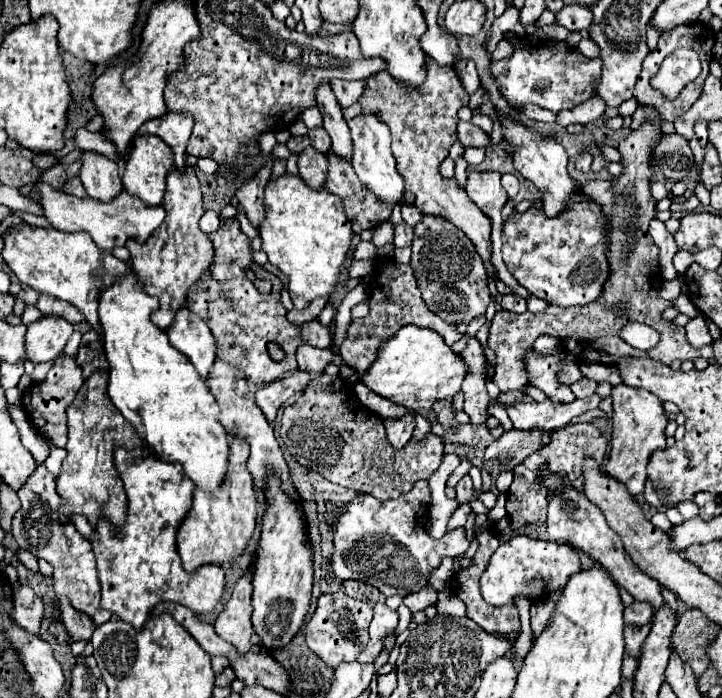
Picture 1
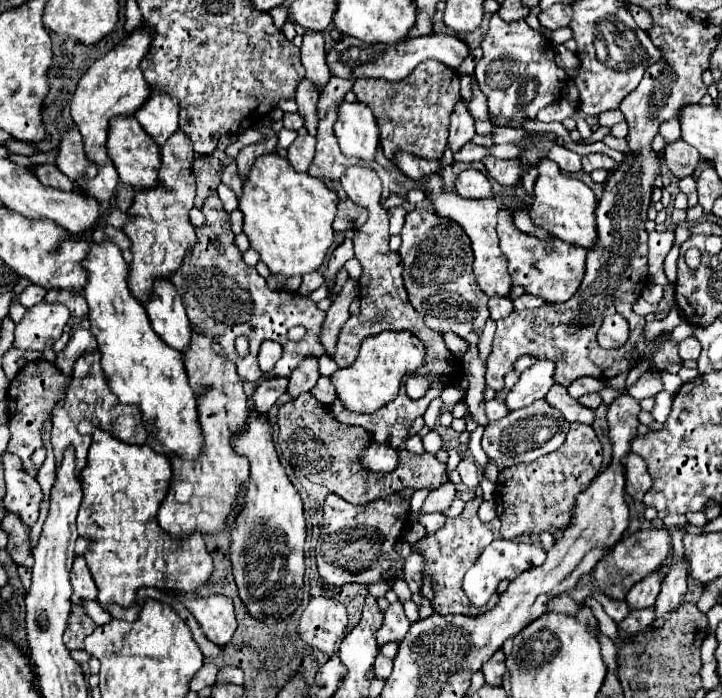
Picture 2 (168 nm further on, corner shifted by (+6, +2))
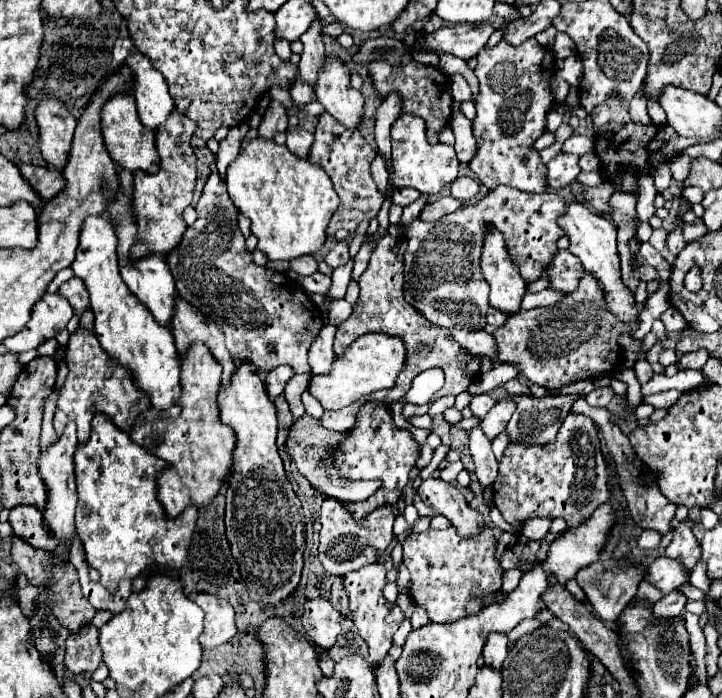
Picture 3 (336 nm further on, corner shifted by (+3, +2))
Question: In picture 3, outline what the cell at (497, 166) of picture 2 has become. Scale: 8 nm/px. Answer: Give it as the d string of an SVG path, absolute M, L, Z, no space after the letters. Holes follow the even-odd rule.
M528 38L520 46L500 42L490 50L482 48L476 58L478 66L474 72L480 80L480 92L474 98L476 118L472 120L472 132L478 150L468 166L488 190L504 184L524 192L544 192L546 164L540 160L538 150L534 150L534 142L546 132L546 114L554 106L550 90L550 80L556 72L552 52L540 46L536 38ZM504 112L512 112L512 134L502 126Z

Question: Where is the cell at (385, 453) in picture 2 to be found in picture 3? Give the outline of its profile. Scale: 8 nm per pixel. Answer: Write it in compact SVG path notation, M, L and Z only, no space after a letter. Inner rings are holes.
M366 402L360 408L356 426L352 430L348 430L348 436L342 438L334 446L334 464L338 466L342 478L380 480L382 486L376 490L376 494L372 494L372 498L364 500L362 506L356 504L356 508L362 508L362 510L350 510L352 504L346 504L346 502L342 506L348 508L348 512L354 516L354 520L368 516L368 512L372 512L380 506L386 506L386 504L396 506L396 500L400 498L400 494L408 482L408 474L414 468L418 456L420 456L420 444L412 438L410 430L406 430L406 434L400 434L400 428L396 428L394 420L392 420L390 408L380 402Z

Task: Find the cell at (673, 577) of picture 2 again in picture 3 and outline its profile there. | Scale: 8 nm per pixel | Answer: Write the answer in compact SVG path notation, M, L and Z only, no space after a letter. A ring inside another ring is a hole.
M690 518L682 520L674 528L674 538L670 546L666 548L668 558L680 558L688 570L694 568L694 564L700 560L700 544L696 542L696 536L692 534L694 522Z

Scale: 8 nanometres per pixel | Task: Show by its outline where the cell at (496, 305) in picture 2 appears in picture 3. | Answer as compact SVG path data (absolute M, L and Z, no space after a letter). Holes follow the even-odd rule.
M490 308L488 310L488 316L486 316L486 326L484 326L484 330L488 332L488 334L494 334L496 332L496 328L500 328L504 322L506 322L506 314L504 312L500 312L500 310L496 310L496 308Z

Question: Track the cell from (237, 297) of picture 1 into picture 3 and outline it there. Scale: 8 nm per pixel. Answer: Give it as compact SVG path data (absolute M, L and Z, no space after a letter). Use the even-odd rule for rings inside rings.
M216 160L210 162L210 176L202 190L202 196L196 204L198 220L186 228L184 238L180 240L180 246L168 254L166 264L172 270L176 290L178 294L196 306L208 322L214 322L224 334L226 334L226 348L230 350L234 364L240 364L244 360L250 360L260 372L270 372L276 366L288 364L294 368L296 374L308 374L308 350L312 346L312 340L322 330L322 316L316 304L308 298L304 288L296 284L292 278L288 278L282 272L274 272L270 268L256 266L252 260L252 254L244 246L244 236L238 230L238 210L234 202L228 198L224 180L220 178L216 170ZM268 344L276 346L276 352L268 352Z

